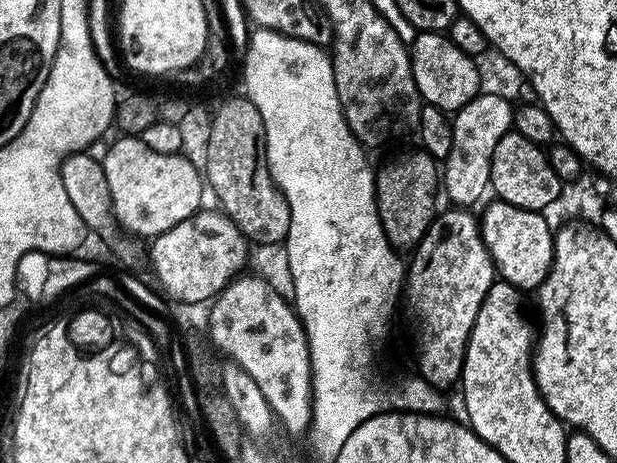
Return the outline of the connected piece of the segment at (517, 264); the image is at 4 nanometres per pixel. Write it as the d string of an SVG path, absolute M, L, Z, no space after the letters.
M493 200L493 203L479 214L483 244L487 244L487 252L500 281L510 282L522 292L536 291L553 263L555 230L554 227L549 227L545 217L544 213L524 210L500 200Z

